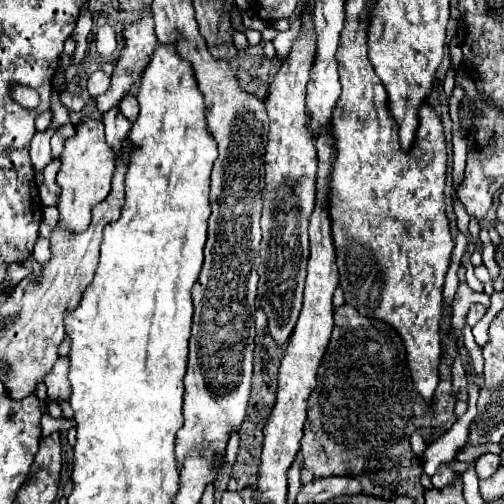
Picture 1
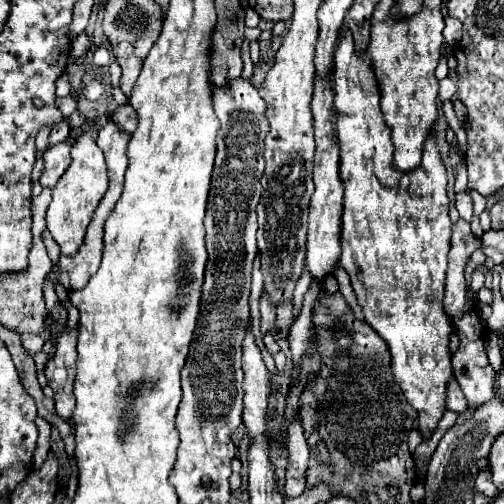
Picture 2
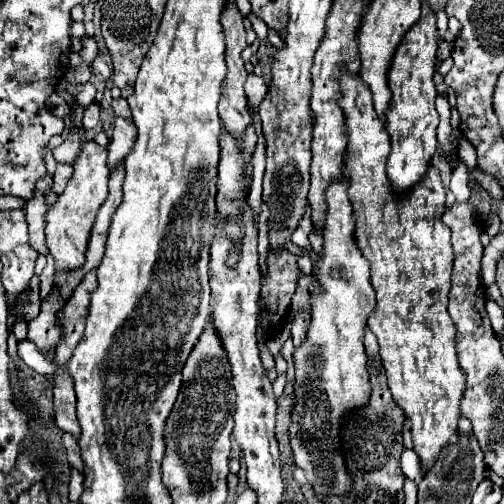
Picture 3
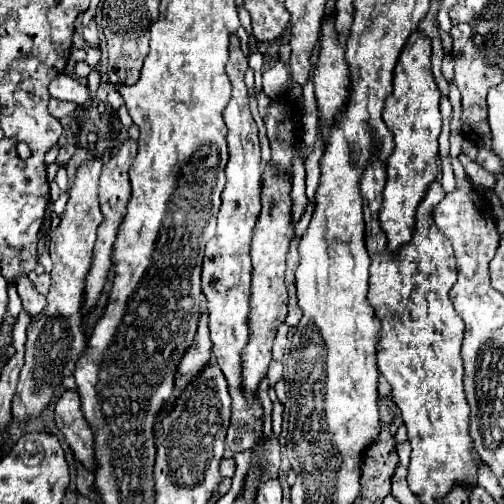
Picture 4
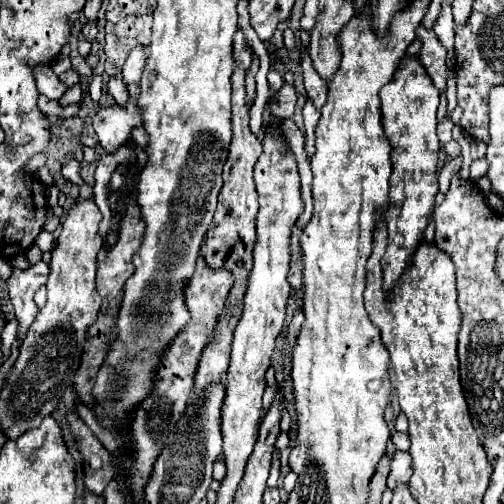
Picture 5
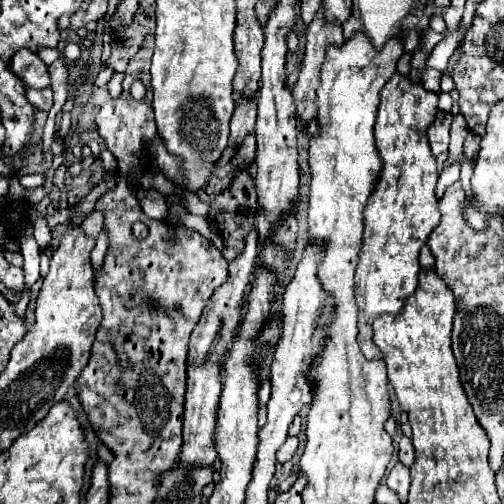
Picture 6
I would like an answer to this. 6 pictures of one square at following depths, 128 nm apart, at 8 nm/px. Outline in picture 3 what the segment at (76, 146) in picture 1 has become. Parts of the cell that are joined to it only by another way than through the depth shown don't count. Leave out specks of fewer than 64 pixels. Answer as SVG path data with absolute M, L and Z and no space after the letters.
M94 140L84 142L82 152L74 162L74 174L66 186L66 190L58 196L58 202L50 206L46 220L46 246L56 262L56 272L72 272L80 270L86 260L86 250L92 234L92 226L102 202L108 198L108 166L106 166L108 150L98 146Z

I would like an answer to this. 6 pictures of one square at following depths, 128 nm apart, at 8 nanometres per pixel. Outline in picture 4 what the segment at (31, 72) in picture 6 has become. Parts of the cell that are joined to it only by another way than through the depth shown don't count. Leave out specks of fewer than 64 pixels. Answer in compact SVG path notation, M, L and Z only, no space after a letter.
M66 74L56 76L52 80L52 84L48 86L48 92L50 92L52 98L74 102L78 106L82 106L88 100L88 88L82 86L82 84L78 84L74 78L70 78Z

